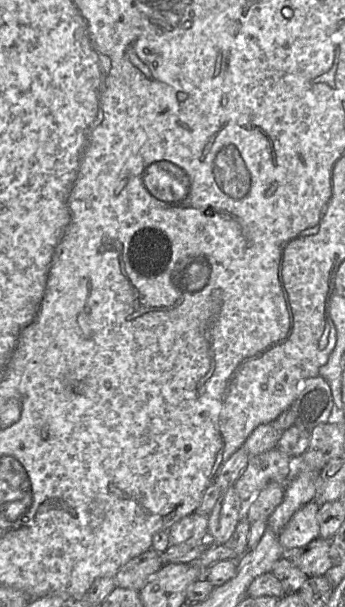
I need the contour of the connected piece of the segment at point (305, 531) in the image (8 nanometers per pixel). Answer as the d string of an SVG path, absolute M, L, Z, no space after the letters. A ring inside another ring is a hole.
M313 500L293 514L279 535L279 543L286 551L301 548L319 537L319 507L320 503Z

